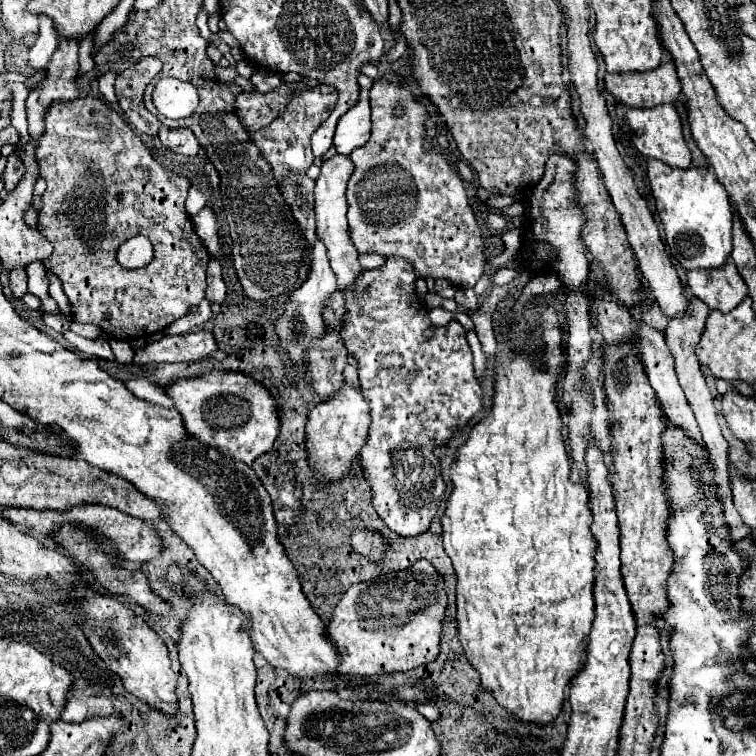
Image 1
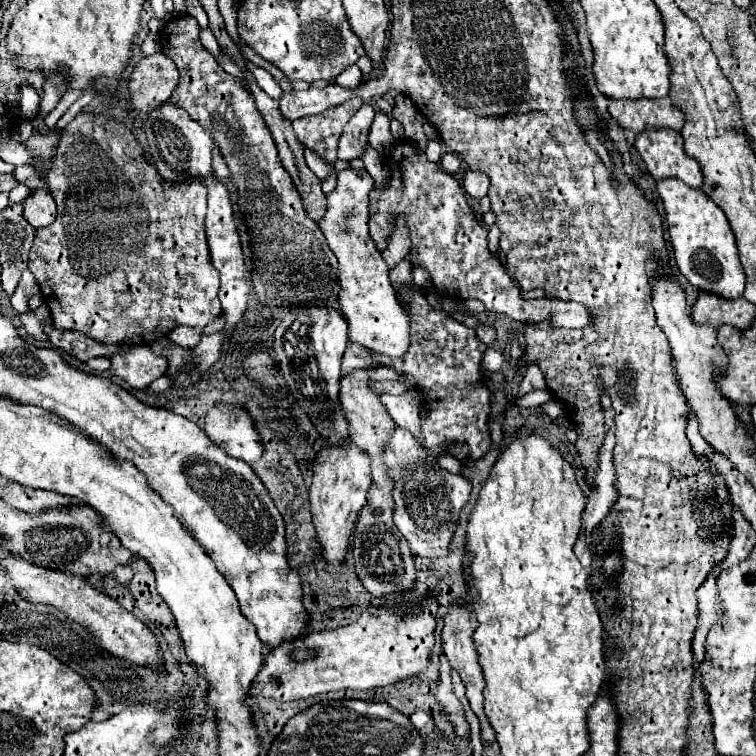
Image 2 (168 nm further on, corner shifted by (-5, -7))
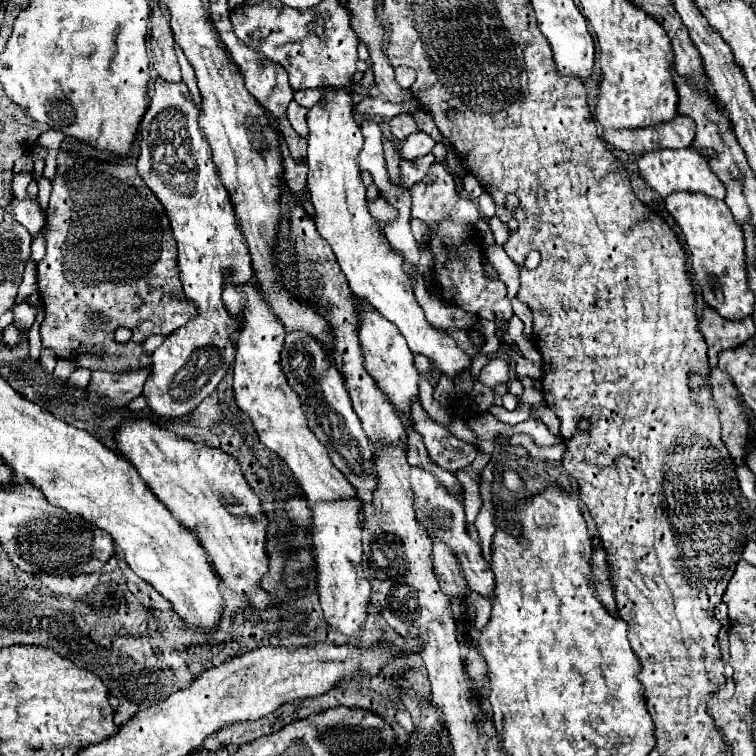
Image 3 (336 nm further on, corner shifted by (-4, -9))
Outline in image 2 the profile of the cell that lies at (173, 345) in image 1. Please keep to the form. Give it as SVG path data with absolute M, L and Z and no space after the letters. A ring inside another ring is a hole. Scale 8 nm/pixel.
M119 346L111 354L111 372L133 388L147 388L163 376L163 358L147 346Z

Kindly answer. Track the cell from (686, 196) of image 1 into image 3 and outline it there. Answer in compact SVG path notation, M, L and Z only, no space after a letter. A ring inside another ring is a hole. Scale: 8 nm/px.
M678 192L666 198L666 210L680 226L694 278L702 288L704 302L714 308L726 320L744 320L754 312L754 294L746 280L746 254L744 254L744 234L738 228L734 216L720 200L710 200L708 196L690 196Z

